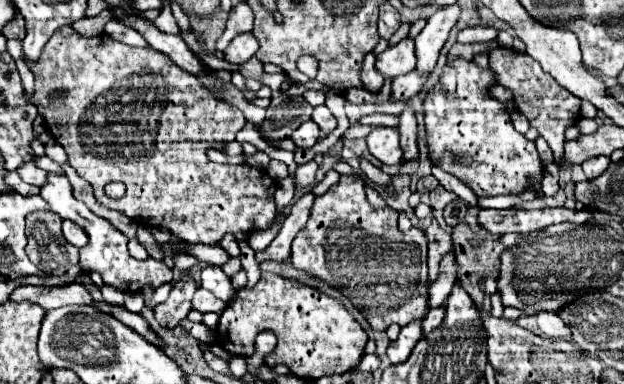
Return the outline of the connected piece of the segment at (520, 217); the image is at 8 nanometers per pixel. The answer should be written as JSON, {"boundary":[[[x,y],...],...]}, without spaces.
{"boundary":[[[556,207],[556,209],[480,209],[478,221],[484,229],[488,229],[494,235],[504,235],[504,233],[530,233],[530,231],[542,231],[550,225],[556,223],[586,223],[590,221],[592,215],[588,209],[566,209],[566,207]]]}

